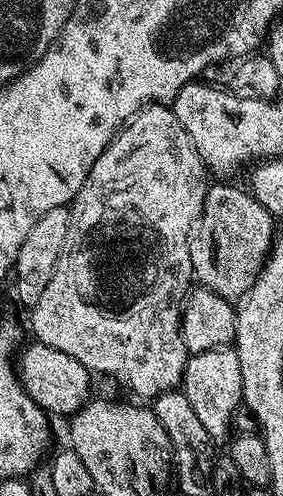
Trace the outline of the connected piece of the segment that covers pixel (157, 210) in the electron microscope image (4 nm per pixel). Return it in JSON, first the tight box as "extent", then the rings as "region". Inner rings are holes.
{"extent":[30,103,209,401],"region":[[[154,103],[143,107],[137,115],[133,115],[110,141],[110,145],[104,150],[102,157],[98,157],[98,161],[94,161],[94,169],[90,169],[90,173],[86,173],[86,181],[82,181],[82,189],[78,189],[78,193],[71,201],[66,245],[62,245],[58,265],[54,265],[54,273],[46,285],[46,290],[43,291],[42,297],[38,297],[36,304],[30,308],[32,331],[36,334],[33,335],[35,342],[45,343],[54,349],[62,349],[62,353],[70,353],[70,357],[74,357],[74,361],[82,361],[82,365],[86,365],[89,371],[97,376],[109,375],[110,378],[117,379],[118,382],[129,387],[134,394],[141,395],[144,398],[141,400],[152,401],[162,393],[177,390],[183,384],[184,370],[190,354],[180,332],[182,304],[190,294],[190,288],[193,286],[191,283],[194,283],[192,265],[188,262],[188,245],[194,228],[199,224],[200,214],[204,208],[204,198],[209,186],[209,172],[198,157],[186,129],[182,129],[182,121],[178,121],[171,106]],[[160,259],[165,259],[168,264],[165,267],[160,267]]]}

